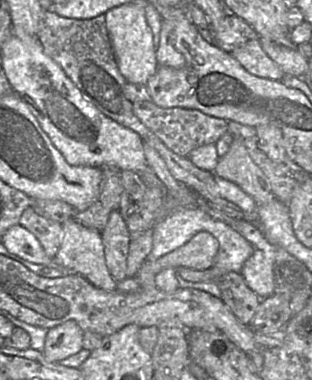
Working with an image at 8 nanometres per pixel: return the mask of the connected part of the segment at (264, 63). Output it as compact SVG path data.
M260 38L248 40L231 52L232 56L251 74L260 78L282 81L283 70L264 51Z

